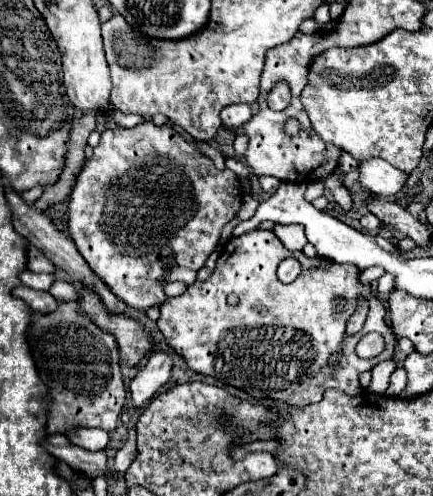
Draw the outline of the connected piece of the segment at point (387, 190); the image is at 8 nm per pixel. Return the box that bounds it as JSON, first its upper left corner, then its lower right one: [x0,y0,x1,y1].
[359,158,407,196]

